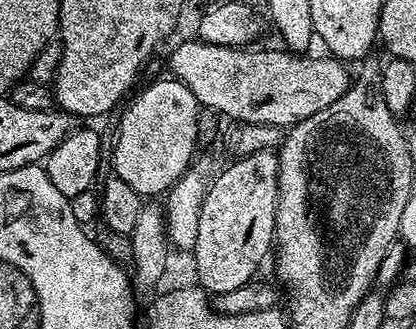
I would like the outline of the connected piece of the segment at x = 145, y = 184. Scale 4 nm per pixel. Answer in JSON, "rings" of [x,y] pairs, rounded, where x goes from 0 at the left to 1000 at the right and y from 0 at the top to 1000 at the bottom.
{"rings":[[[401,234],[361,252],[317,313],[310,307],[296,325],[288,410],[281,404],[274,419],[267,526],[303,547],[339,596],[401,593],[466,492],[462,465],[471,456],[486,325],[447,255]]]}

